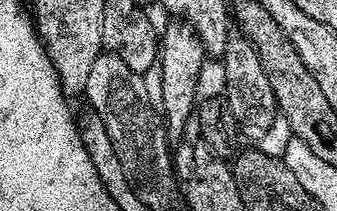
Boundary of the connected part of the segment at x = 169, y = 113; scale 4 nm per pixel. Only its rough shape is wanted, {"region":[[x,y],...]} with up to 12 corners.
{"region":[[189,24],[159,35],[159,107],[170,140],[198,102],[205,48]]}

